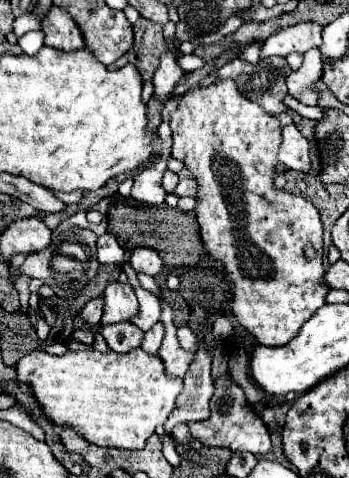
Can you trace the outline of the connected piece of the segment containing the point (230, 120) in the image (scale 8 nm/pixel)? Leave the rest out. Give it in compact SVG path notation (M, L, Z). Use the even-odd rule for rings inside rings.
M226 78L226 80L216 80L210 86L198 86L194 90L188 90L186 94L180 96L180 104L178 108L170 114L170 128L172 128L172 156L182 160L186 164L186 168L194 174L194 178L198 180L198 200L200 204L196 206L196 220L200 224L200 236L202 242L206 244L206 250L212 258L220 260L230 276L230 280L234 282L234 302L232 302L232 312L236 314L238 322L264 346L286 346L292 338L298 336L302 324L306 322L306 318L310 318L320 306L326 304L326 296L330 292L330 288L322 282L324 280L324 266L322 266L322 220L320 220L320 212L316 210L316 206L312 202L308 202L306 198L298 196L298 194L290 194L286 190L276 190L274 188L274 172L276 172L276 164L278 164L278 146L282 144L282 132L280 132L280 120L274 118L272 114L268 114L260 104L248 100L246 96L242 96L242 92L238 90L236 82Z

